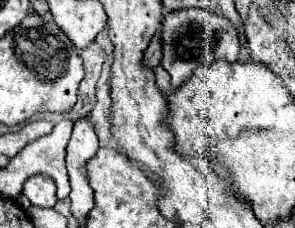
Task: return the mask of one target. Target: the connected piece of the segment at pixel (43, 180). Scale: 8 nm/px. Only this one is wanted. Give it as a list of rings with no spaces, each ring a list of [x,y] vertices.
[[[45,174],[31,176],[23,186],[23,194],[31,200],[31,204],[41,206],[41,208],[53,208],[55,206],[55,202],[57,202],[55,192],[57,192],[55,182]]]

